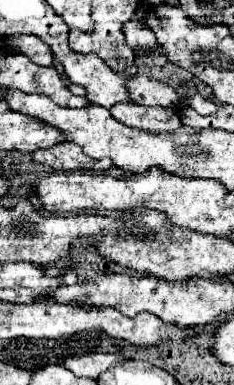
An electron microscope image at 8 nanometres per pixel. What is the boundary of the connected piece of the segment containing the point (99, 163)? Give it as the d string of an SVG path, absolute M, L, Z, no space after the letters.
M62 142L56 146L50 146L46 150L38 150L32 154L36 162L40 164L48 164L54 170L64 170L64 172L72 172L72 170L108 170L112 166L112 162L108 160L92 160L86 154L82 154L82 150L76 144L70 142Z

